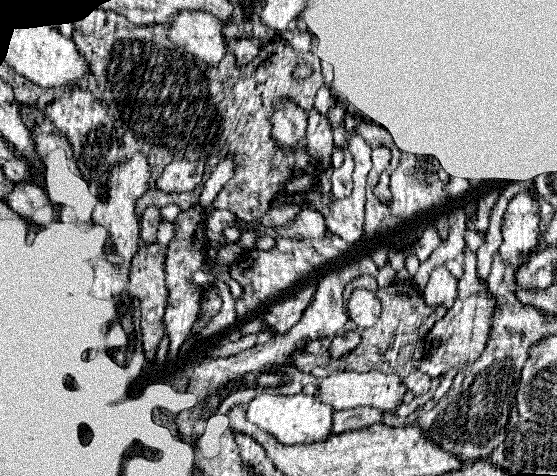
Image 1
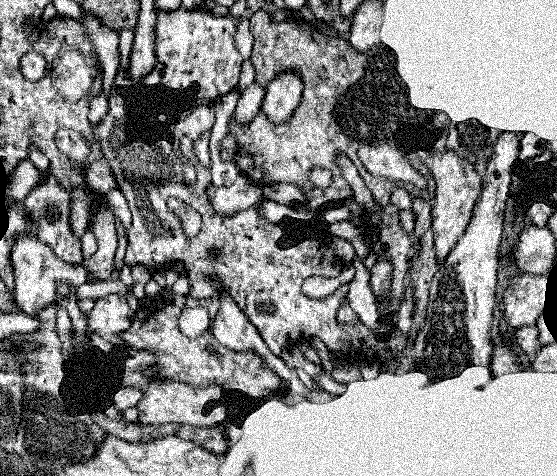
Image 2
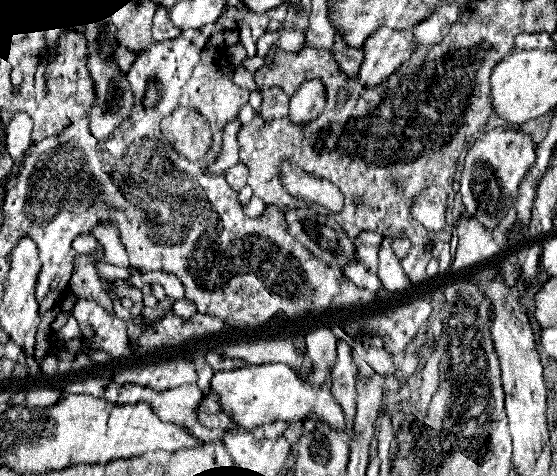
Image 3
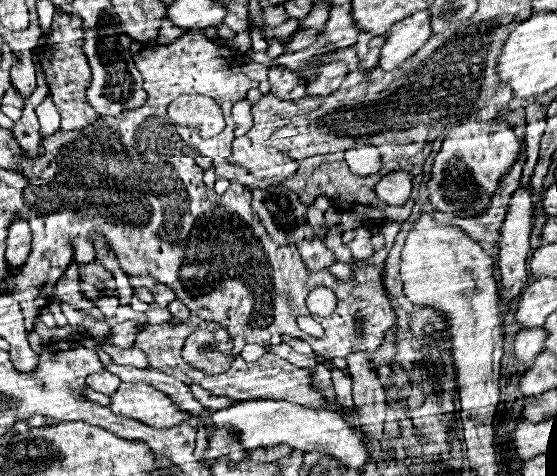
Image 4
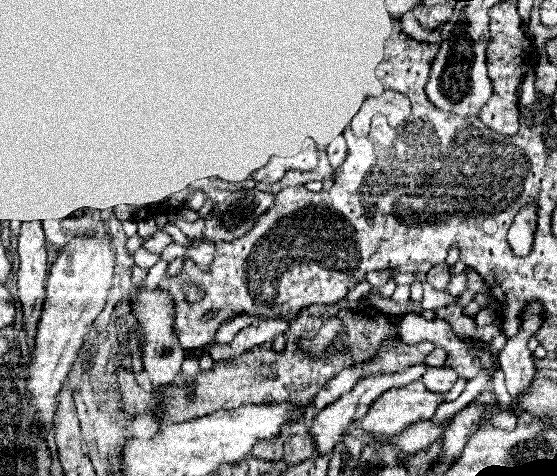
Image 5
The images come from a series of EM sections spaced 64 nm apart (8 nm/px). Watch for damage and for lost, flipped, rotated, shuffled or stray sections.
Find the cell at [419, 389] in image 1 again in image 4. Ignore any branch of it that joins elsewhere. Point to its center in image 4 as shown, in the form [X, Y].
[104, 382]

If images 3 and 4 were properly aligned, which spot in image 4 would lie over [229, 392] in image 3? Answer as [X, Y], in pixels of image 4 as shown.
[224, 428]

